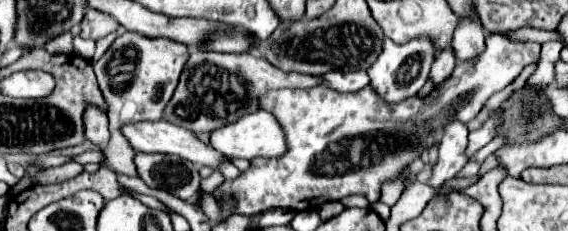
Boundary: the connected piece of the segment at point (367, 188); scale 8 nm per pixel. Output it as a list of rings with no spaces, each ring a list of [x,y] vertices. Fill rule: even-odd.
[[[491,33],[485,37],[485,51],[469,61],[459,61],[453,73],[439,83],[427,97],[413,95],[403,103],[387,103],[383,101],[377,91],[367,85],[357,93],[339,93],[329,87],[311,87],[311,89],[279,89],[269,91],[261,99],[261,109],[271,111],[283,129],[287,131],[287,145],[289,153],[283,159],[253,159],[251,167],[241,173],[235,181],[225,181],[223,189],[231,191],[231,195],[239,195],[239,207],[235,213],[253,215],[267,207],[291,207],[291,209],[311,209],[319,207],[325,201],[341,201],[349,195],[365,195],[367,201],[373,204],[379,199],[381,185],[385,181],[395,181],[403,175],[403,171],[423,155],[423,151],[437,149],[439,141],[445,133],[447,121],[461,121],[469,123],[487,99],[503,91],[513,79],[521,73],[521,69],[529,63],[539,59],[541,45],[529,41],[513,41],[507,35]]]

